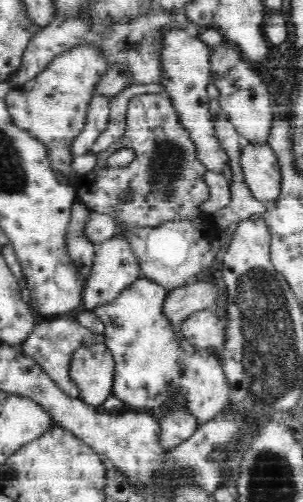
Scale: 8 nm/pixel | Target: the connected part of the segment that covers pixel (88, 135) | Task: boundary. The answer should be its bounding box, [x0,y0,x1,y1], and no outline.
[74,95,110,158]

